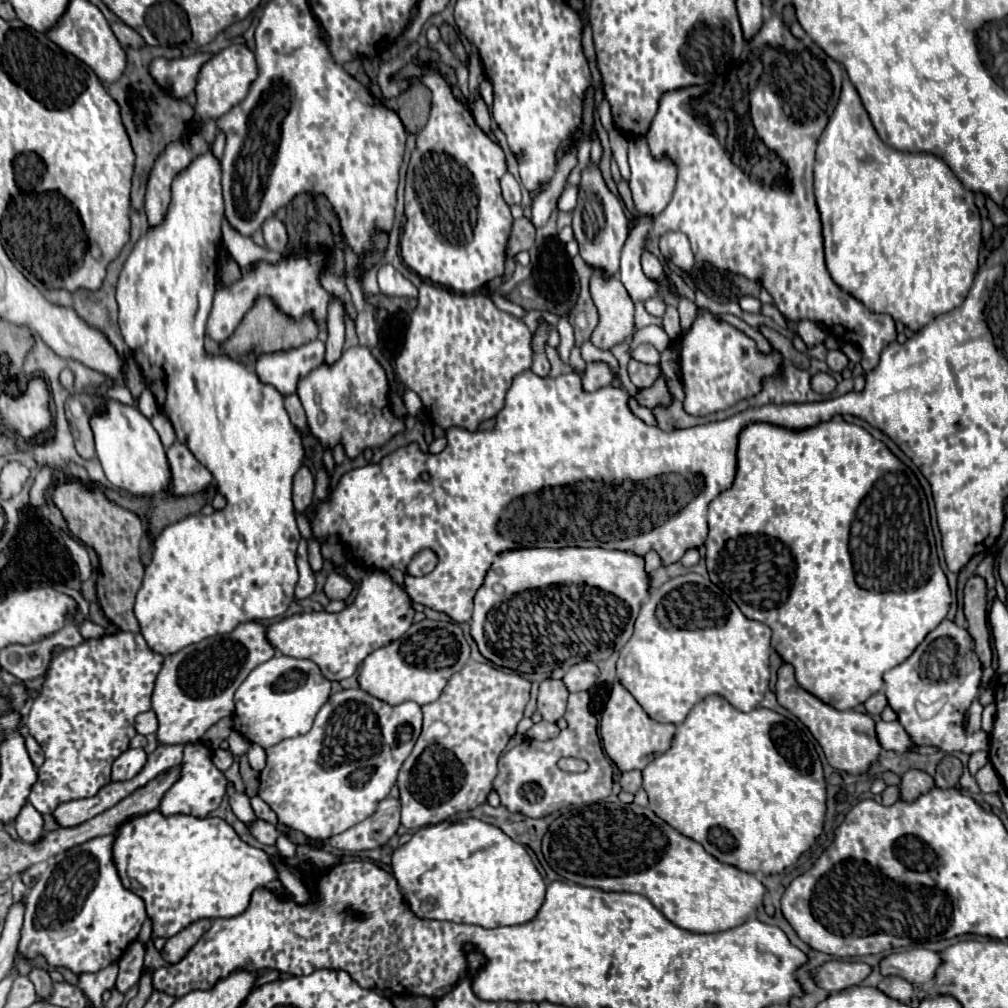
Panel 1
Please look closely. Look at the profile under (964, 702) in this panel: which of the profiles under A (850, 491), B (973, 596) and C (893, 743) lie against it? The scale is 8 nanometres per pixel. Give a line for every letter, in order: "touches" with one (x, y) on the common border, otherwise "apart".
A: touches (911, 654)
B: touches (975, 647)
C: touches (907, 733)

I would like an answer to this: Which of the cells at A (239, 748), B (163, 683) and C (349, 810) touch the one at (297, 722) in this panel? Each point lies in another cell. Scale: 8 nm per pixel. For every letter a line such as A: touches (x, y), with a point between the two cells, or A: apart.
A: touches (242, 735)
B: touches (245, 678)
C: touches (302, 733)

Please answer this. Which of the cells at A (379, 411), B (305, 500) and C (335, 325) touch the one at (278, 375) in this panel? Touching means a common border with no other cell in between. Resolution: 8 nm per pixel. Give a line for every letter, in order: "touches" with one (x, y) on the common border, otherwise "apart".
A: touches (307, 375)
B: apart
C: touches (324, 352)

